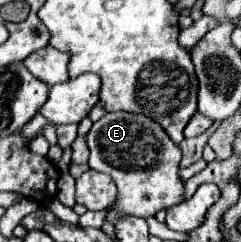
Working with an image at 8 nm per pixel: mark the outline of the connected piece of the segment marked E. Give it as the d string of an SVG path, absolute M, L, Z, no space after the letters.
M105 113L97 123L93 123L91 131L87 133L87 145L89 145L89 167L101 173L107 173L113 177L119 189L119 199L117 205L113 207L111 213L107 213L107 221L115 223L119 215L133 215L133 217L153 217L161 209L169 209L173 205L179 205L185 201L185 185L183 179L179 177L179 161L181 161L181 151L179 147L171 141L171 137L155 123L153 119L139 115L139 113Z

